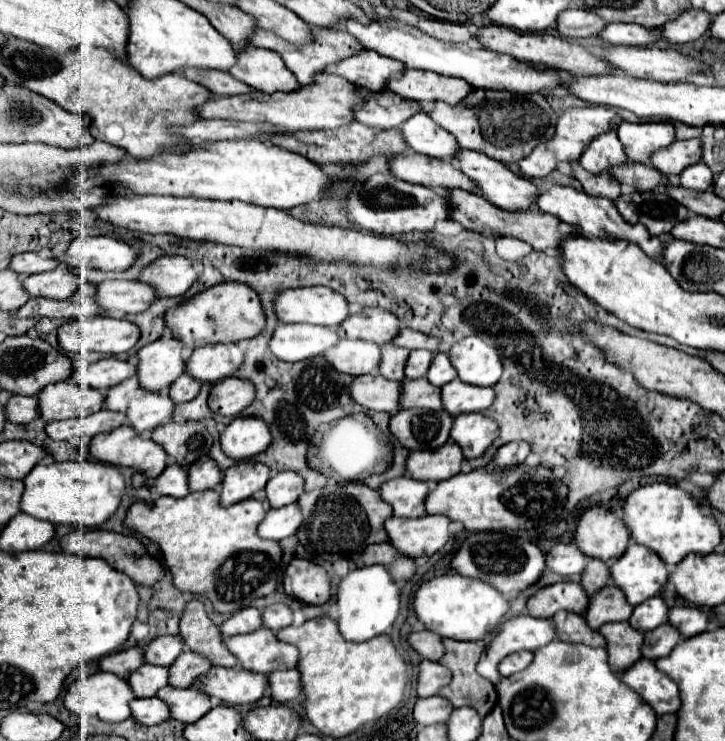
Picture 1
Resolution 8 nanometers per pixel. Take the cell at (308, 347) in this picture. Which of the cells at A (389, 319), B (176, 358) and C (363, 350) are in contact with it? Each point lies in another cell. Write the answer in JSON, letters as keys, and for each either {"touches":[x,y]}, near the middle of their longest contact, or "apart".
{"A":{"touches":[339,332]},"B":"apart","C":{"touches":[331,347]}}

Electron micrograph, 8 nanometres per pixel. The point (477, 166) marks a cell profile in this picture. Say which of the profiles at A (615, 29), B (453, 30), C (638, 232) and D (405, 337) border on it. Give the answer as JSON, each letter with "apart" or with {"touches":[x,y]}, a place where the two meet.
{"A":"apart","B":"apart","C":{"touches":[534,196]},"D":"apart"}

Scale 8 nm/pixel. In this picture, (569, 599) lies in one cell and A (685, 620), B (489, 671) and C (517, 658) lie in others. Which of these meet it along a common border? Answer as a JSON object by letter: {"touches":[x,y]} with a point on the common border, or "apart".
{"A":"apart","B":{"touches":[538,616]},"C":"apart"}

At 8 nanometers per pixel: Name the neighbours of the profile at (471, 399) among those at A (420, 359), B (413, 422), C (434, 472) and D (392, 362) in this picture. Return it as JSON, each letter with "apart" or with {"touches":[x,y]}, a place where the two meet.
{"A":"apart","B":{"touches":[448,412]},"C":"apart","D":"apart"}

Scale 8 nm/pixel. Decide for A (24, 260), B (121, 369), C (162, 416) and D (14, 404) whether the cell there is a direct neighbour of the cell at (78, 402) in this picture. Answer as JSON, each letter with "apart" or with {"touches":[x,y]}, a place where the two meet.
{"A":"apart","B":{"touches":[96,388]},"C":{"touches":[104,399]},"D":{"touches":[38,406]}}

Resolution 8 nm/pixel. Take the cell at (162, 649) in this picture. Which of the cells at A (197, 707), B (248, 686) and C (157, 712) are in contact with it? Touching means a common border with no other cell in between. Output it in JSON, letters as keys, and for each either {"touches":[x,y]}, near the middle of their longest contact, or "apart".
{"A":"apart","B":"apart","C":"apart"}

